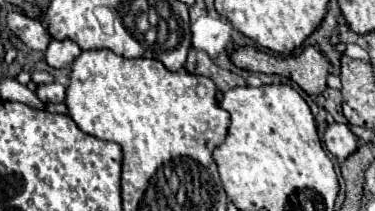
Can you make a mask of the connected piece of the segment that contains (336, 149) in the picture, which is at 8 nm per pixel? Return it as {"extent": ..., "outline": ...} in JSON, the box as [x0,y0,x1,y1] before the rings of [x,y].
{"extent":[324,123,358,161],"outline":[[[330,123],[324,131],[324,143],[326,149],[340,161],[354,153],[358,147],[358,139],[346,123]]]}

